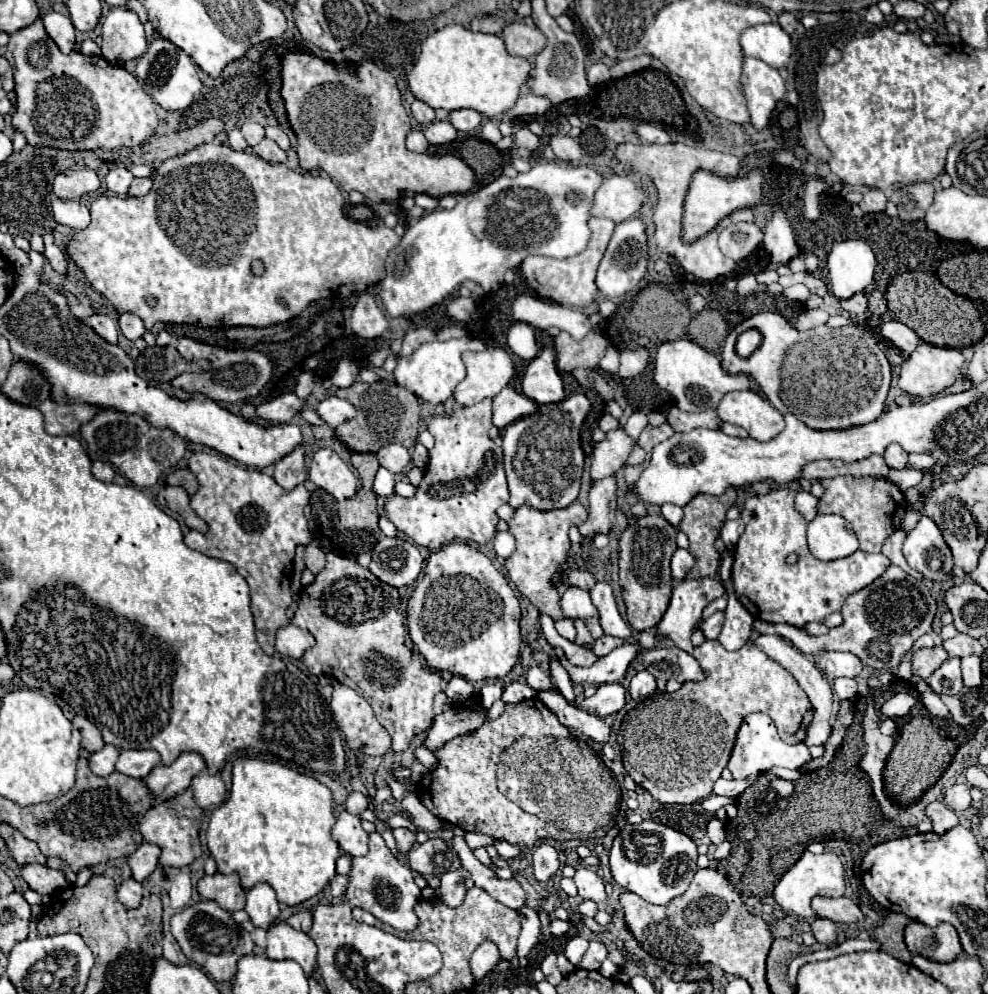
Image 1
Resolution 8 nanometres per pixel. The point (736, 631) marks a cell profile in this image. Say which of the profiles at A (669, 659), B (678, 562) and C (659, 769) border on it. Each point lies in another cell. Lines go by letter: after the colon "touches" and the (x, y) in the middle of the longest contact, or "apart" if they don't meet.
A: apart
B: apart
C: touches (732, 650)

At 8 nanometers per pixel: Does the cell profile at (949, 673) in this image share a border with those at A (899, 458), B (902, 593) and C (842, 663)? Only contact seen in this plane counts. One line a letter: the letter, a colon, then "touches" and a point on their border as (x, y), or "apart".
A: apart
B: apart
C: apart

